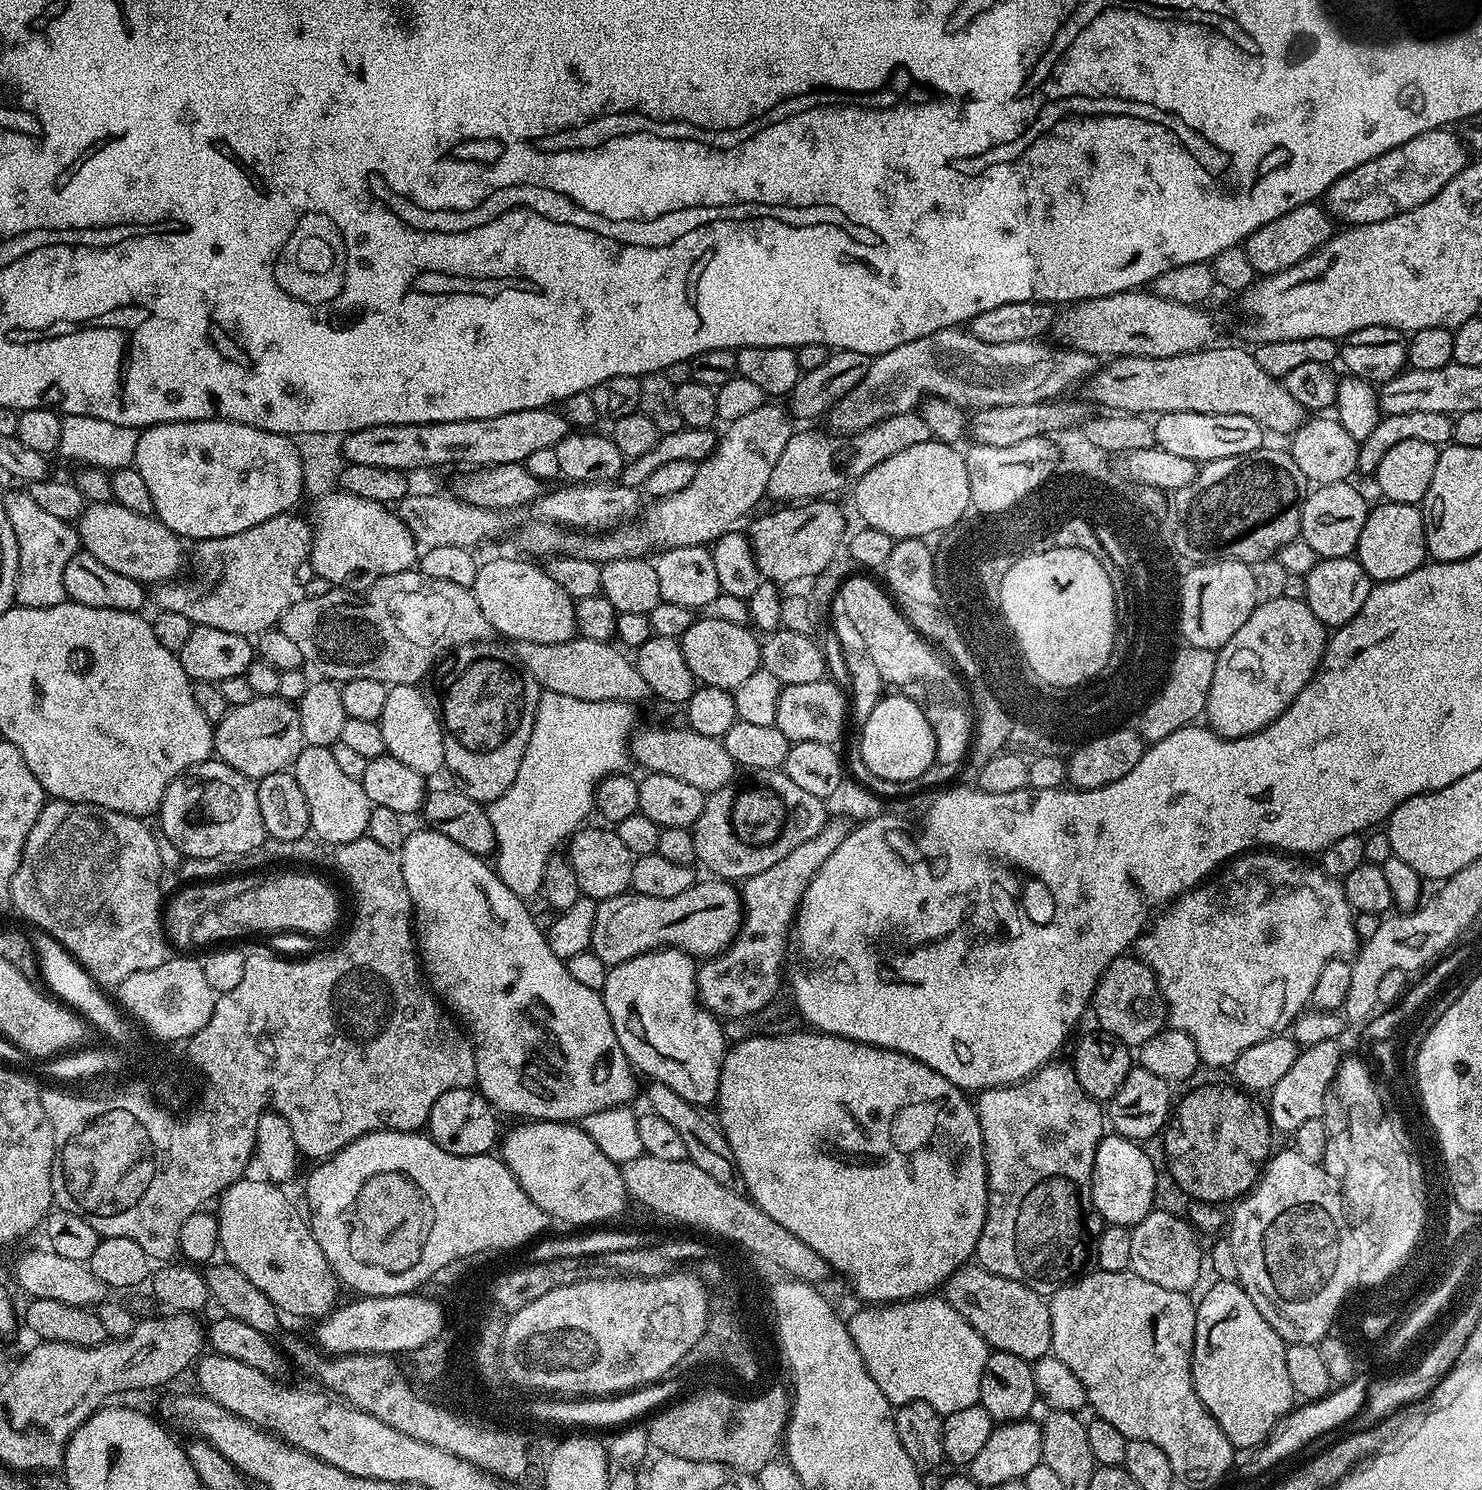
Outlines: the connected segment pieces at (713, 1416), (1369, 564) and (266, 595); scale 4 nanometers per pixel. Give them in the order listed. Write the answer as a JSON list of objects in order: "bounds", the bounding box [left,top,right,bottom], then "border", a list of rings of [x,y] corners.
[{"bounds":[646,1391,790,1474],"border":[[[781,1391],[771,1392],[764,1399],[755,1403],[741,1403],[721,1396],[719,1392],[710,1392],[707,1395],[696,1396],[696,1399],[673,1408],[672,1412],[657,1411],[646,1424],[648,1440],[657,1453],[673,1456],[674,1458],[686,1458],[690,1462],[710,1462],[721,1464],[723,1468],[731,1468],[734,1472],[755,1474],[762,1470],[777,1455],[776,1447],[781,1447],[782,1437],[786,1432],[786,1425],[790,1419],[790,1404],[785,1402]]]},{"bounds":[1354,502,1429,582],"border":[[[1380,502],[1377,508],[1375,505],[1368,513],[1366,526],[1362,526],[1354,556],[1373,582],[1397,580],[1414,568],[1423,567],[1429,559],[1423,511],[1415,504]]]},{"bounds":[155,514,312,638],"border":[[[281,514],[270,518],[266,522],[262,522],[258,526],[250,526],[250,530],[242,530],[242,534],[230,534],[226,538],[210,538],[209,540],[195,541],[192,552],[192,576],[188,576],[185,580],[179,578],[169,579],[167,582],[160,582],[155,585],[156,588],[156,608],[162,612],[173,612],[174,614],[186,614],[186,618],[190,618],[192,625],[201,624],[202,626],[214,626],[218,630],[226,630],[230,634],[238,634],[249,638],[259,637],[261,634],[275,629],[284,611],[288,609],[288,605],[293,603],[294,595],[292,592],[297,591],[294,582],[294,573],[298,566],[309,559],[310,547],[312,541],[312,532],[307,523],[304,524],[300,520],[295,520],[292,514]]]}]

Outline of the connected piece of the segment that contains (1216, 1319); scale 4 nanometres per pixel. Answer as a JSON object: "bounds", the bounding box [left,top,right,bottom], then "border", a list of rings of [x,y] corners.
{"bounds":[1192,1278,1294,1450],"border":[[[1229,1278],[1229,1280],[1218,1281],[1201,1300],[1198,1300],[1196,1304],[1194,1342],[1196,1344],[1192,1348],[1192,1381],[1196,1387],[1198,1398],[1206,1406],[1206,1410],[1222,1426],[1222,1430],[1226,1434],[1226,1438],[1231,1442],[1233,1449],[1251,1448],[1252,1450],[1264,1444],[1273,1429],[1275,1429],[1294,1408],[1294,1403],[1292,1403],[1292,1400],[1294,1401],[1294,1393],[1290,1386],[1290,1374],[1286,1370],[1286,1341],[1273,1330],[1270,1322],[1266,1322],[1266,1318],[1262,1318],[1258,1306],[1254,1306],[1254,1302],[1250,1302],[1250,1298],[1240,1284],[1237,1283],[1235,1279]]]}

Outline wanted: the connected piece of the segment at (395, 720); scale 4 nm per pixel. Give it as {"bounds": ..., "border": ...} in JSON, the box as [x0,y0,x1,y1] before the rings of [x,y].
{"bounds":[378,684,444,778],"border":[[[397,684],[388,688],[386,706],[380,711],[378,721],[382,730],[384,747],[387,755],[398,758],[398,762],[403,762],[405,766],[410,766],[410,770],[418,770],[426,778],[432,778],[436,771],[444,768],[444,725],[438,715],[437,709],[420,693],[419,687],[410,684]]]}

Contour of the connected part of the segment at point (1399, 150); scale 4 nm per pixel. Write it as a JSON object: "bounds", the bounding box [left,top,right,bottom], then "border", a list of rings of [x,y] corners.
{"bounds":[1326,130,1466,225],"border":[[[1448,130],[1424,132],[1422,139],[1410,138],[1394,150],[1362,162],[1345,176],[1338,177],[1326,191],[1329,217],[1345,220],[1345,225],[1380,224],[1400,212],[1413,212],[1422,202],[1434,198],[1466,166],[1465,147]]]}

